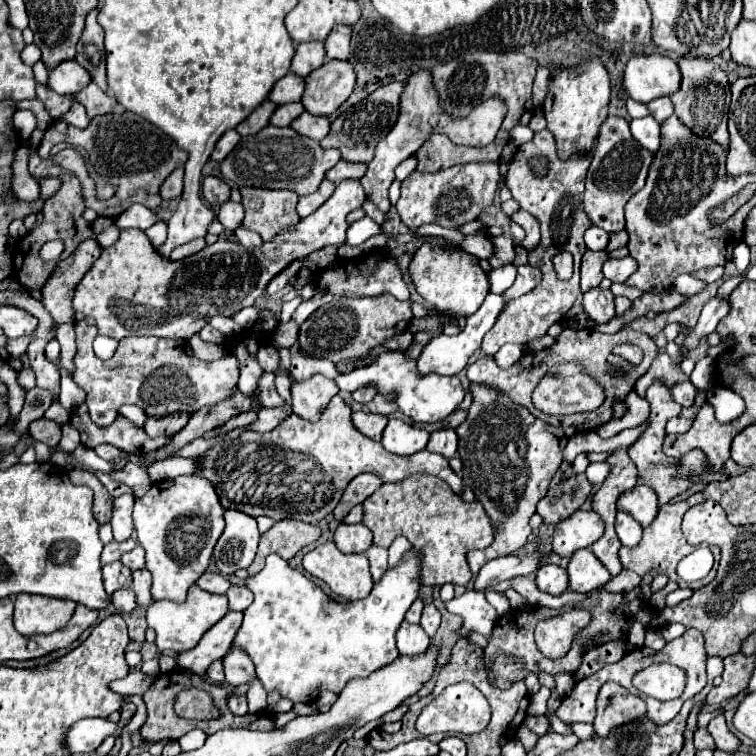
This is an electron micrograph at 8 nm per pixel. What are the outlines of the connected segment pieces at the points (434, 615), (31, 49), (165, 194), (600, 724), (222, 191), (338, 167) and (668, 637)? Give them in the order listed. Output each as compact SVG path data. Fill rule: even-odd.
M426 605L424 611L422 611L422 621L420 625L424 627L424 631L434 637L436 631L438 631L438 625L440 625L440 611L434 607L434 605Z
M32 43L32 45L26 45L24 47L24 51L22 51L22 61L28 65L28 67L32 67L36 61L40 61L40 49Z
M178 167L174 169L168 179L162 183L160 187L160 195L162 199L170 201L170 199L178 199L182 197L182 187L184 187L184 167Z
M604 683L596 701L594 729L600 737L608 737L614 727L622 727L640 717L646 717L646 705L618 683Z
M208 175L204 177L204 183L202 183L202 195L210 207L218 207L226 199L230 199L230 187L224 179Z
M340 159L328 173L326 179L332 183L340 183L344 179L362 179L362 175L366 173L366 163L348 163L344 159Z
M672 623L665 626L662 629L663 637L666 642L670 642L680 636L682 636L686 631L686 627L680 623Z

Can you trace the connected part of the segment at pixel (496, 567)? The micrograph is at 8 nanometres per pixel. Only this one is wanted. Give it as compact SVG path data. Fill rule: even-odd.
M528 553L528 555L506 555L500 559L492 559L488 561L478 577L474 579L474 591L484 591L488 587L494 587L500 581L518 577L518 575L530 575L538 569L538 561L540 561L542 553Z

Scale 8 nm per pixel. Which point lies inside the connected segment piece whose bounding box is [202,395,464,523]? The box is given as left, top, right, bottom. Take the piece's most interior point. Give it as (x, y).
(299, 470)

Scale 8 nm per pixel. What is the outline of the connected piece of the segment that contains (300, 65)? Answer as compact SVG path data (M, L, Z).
M310 41L310 43L300 43L296 47L296 55L292 59L292 67L290 69L296 69L294 73L300 75L300 77L306 77L308 71L304 69L318 69L326 63L326 49L324 49L324 43L322 41Z

